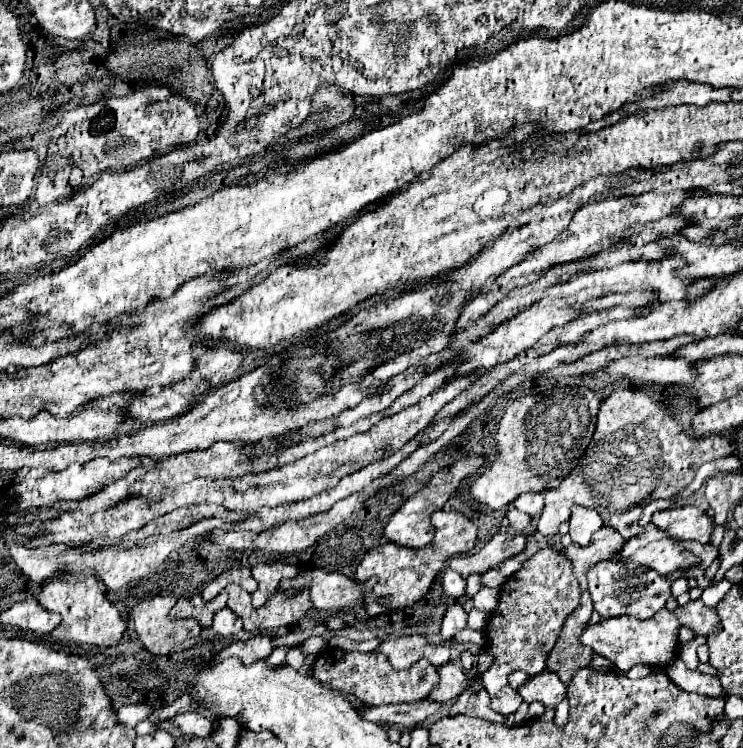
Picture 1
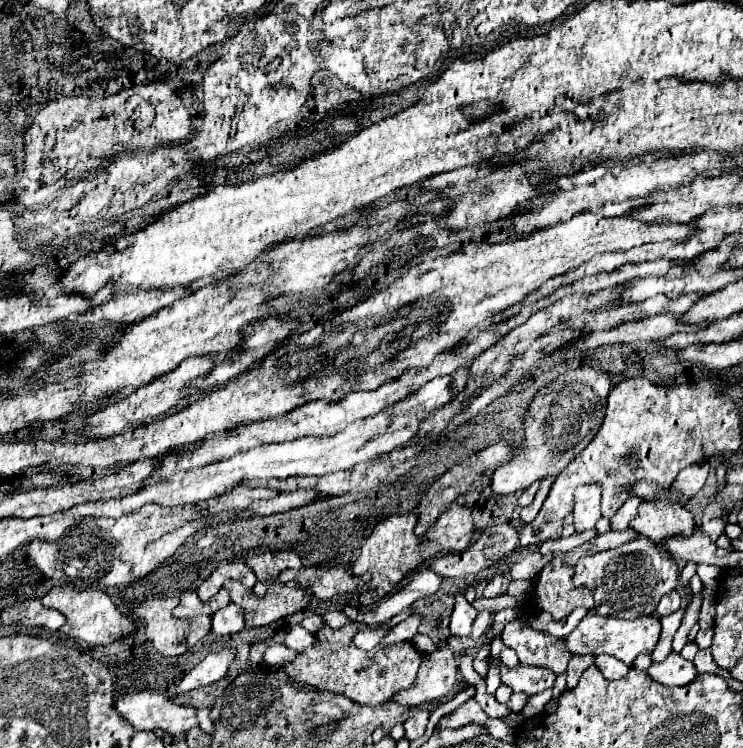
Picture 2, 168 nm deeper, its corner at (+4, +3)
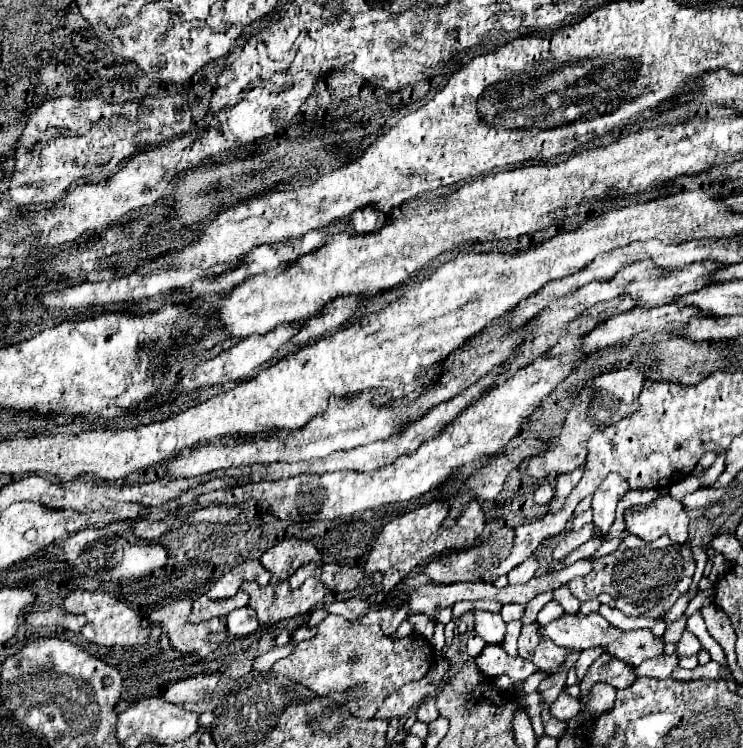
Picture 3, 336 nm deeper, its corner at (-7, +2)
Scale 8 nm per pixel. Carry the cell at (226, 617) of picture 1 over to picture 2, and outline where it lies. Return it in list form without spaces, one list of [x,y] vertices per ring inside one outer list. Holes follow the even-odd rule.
[[[234,603],[212,615],[212,631],[216,635],[232,635],[242,629],[244,629],[244,615],[242,609]]]

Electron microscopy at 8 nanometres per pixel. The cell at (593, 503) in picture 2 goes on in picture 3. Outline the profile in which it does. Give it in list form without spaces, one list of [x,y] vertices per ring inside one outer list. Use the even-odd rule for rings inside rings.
[[[609,474],[593,494],[593,524],[607,532],[615,520],[617,502],[629,492],[627,480],[619,474]]]

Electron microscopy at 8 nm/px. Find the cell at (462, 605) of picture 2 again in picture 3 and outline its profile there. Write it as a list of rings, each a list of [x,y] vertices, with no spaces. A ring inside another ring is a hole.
[[[475,612],[475,632],[487,642],[487,644],[501,644],[505,636],[505,622],[501,614],[491,612]]]

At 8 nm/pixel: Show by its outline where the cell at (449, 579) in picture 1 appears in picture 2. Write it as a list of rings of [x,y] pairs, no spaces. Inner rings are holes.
[[[430,569],[420,571],[420,573],[416,573],[412,577],[412,581],[404,589],[400,589],[398,593],[394,593],[392,597],[385,598],[384,601],[380,601],[378,607],[358,611],[356,620],[367,625],[378,625],[387,622],[390,617],[394,617],[396,613],[400,613],[406,607],[414,605],[416,601],[438,593],[440,587],[442,587],[442,581],[444,579],[440,579],[440,575],[436,575]]]

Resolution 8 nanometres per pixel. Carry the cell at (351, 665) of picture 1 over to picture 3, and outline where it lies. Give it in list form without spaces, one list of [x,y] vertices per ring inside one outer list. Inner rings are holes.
[[[329,614],[317,628],[317,634],[311,640],[299,642],[295,652],[289,658],[279,660],[273,666],[273,672],[287,676],[299,684],[303,684],[305,688],[309,688],[311,692],[315,692],[317,696],[329,696],[333,702],[343,704],[349,708],[349,712],[357,718],[373,718],[375,712],[379,710],[379,706],[383,704],[383,700],[399,690],[401,686],[421,680],[427,670],[431,668],[431,664],[435,662],[433,656],[433,648],[431,644],[419,636],[419,634],[411,634],[399,640],[393,640],[389,636],[385,636],[379,628],[379,624],[361,624],[361,622],[349,622],[343,620],[341,616],[333,616]]]

